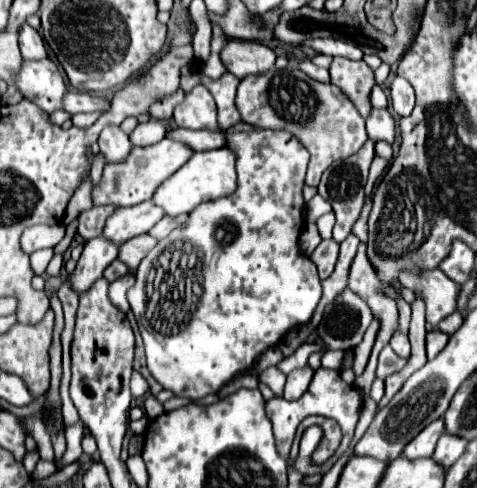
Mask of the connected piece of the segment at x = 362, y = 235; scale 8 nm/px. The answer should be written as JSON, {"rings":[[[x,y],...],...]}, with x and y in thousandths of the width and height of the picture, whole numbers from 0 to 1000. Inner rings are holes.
{"rings":[[[771,406],[763,414],[763,426],[759,426],[759,434],[755,434],[755,447],[751,447],[751,451],[746,451],[746,459],[738,463],[738,475],[742,475],[759,496],[767,496],[767,480],[771,480],[767,455],[771,455],[771,443],[776,443],[778,426],[780,410]]]}

